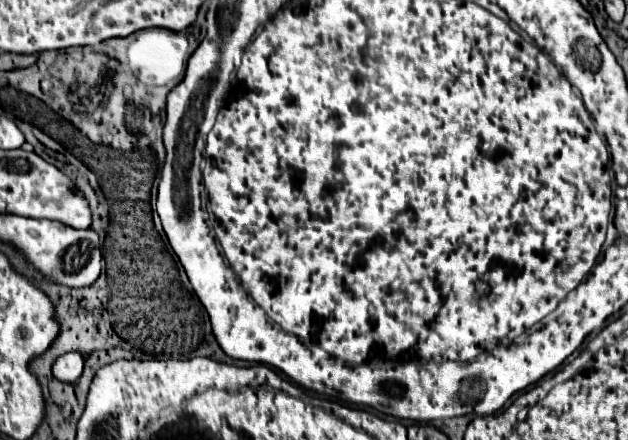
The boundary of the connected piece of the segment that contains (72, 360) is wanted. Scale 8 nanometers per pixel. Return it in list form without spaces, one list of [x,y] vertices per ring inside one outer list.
[[[72,351],[56,359],[56,363],[52,365],[52,375],[62,383],[76,383],[82,375],[82,369],[84,369],[84,357]]]

